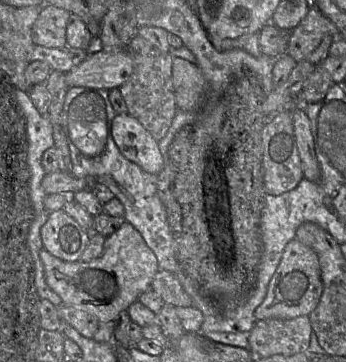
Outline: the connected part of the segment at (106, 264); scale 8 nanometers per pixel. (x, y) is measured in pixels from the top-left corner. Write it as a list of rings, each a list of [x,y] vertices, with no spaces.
[[[129,222],[106,237],[103,253],[91,261],[63,261],[42,248],[40,259],[48,286],[62,302],[94,316],[101,325],[112,325],[119,314],[146,290],[159,270],[157,258]]]

